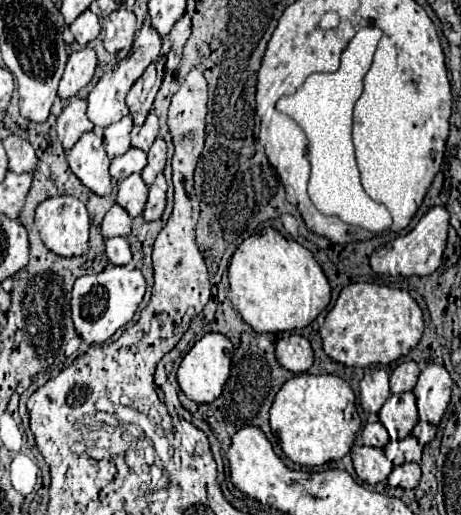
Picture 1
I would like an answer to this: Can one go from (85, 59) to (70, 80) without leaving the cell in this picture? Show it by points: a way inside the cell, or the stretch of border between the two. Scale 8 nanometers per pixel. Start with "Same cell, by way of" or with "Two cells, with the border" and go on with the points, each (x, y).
Same cell, by way of (78, 71)

